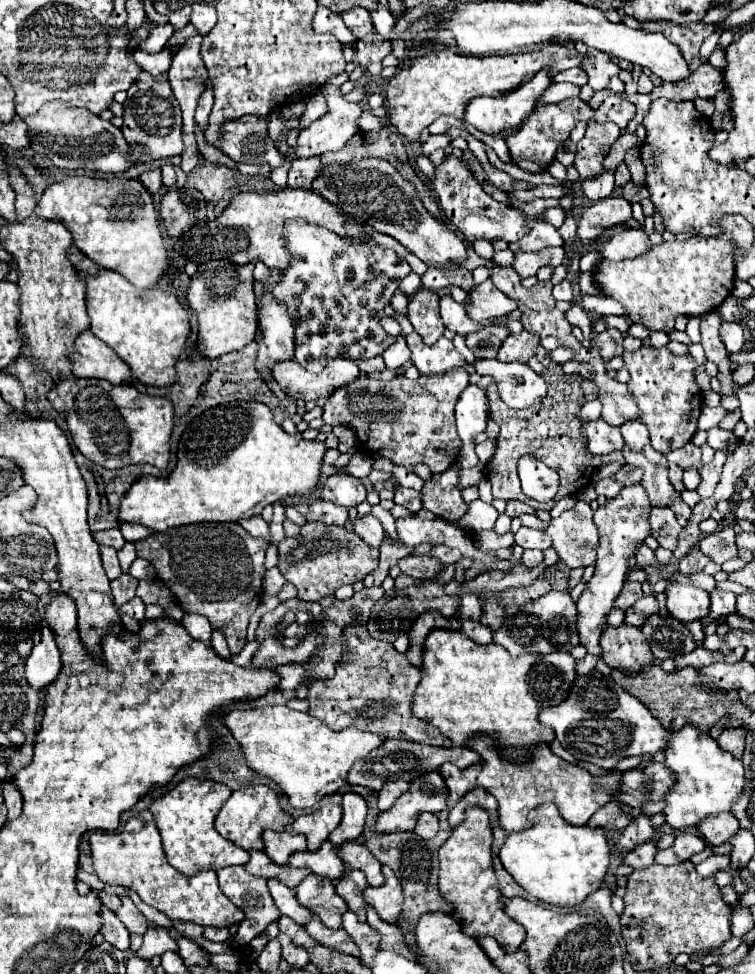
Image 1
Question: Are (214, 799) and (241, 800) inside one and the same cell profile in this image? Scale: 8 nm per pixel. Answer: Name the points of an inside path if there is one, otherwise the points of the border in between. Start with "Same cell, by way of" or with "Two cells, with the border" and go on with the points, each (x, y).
Two cells, with the border (233, 792), (232, 796), (222, 807), (220, 814), (216, 817), (215, 828), (224, 839), (249, 852)

